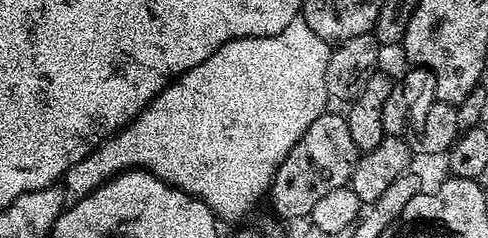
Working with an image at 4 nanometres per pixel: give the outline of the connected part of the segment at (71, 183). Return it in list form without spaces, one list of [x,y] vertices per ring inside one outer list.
[[[301,18],[288,22],[288,26],[284,26],[284,30],[280,30],[280,34],[249,36],[243,40],[233,40],[224,46],[220,46],[208,58],[204,58],[204,62],[200,62],[200,66],[192,66],[192,70],[188,70],[183,76],[173,80],[137,118],[119,128],[99,148],[94,148],[92,154],[88,154],[80,162],[76,162],[76,166],[67,170],[66,175],[60,181],[62,187],[66,190],[67,201],[73,202],[84,199],[88,194],[95,192],[102,184],[106,184],[112,177],[120,175],[121,172],[141,170],[160,177],[164,182],[184,190],[189,196],[203,200],[213,210],[219,221],[244,219],[253,210],[254,203],[261,196],[263,199],[269,193],[272,178],[276,174],[280,162],[284,162],[284,158],[288,158],[288,150],[292,150],[292,146],[296,146],[296,142],[300,142],[300,138],[304,138],[304,130],[308,130],[308,126],[312,126],[312,122],[316,122],[316,118],[320,118],[323,112],[327,111],[328,97],[324,74],[328,74],[328,58],[331,51],[332,48],[328,41],[320,38],[320,34],[312,34],[308,22],[304,22]]]

